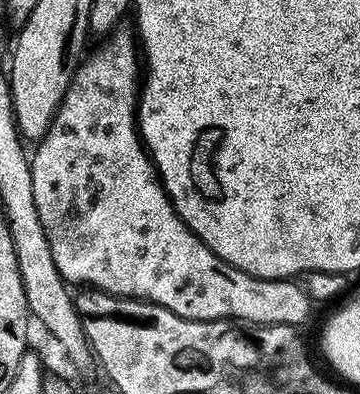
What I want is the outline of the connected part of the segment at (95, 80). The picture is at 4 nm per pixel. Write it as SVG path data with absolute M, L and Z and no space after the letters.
M124 29L109 34L108 39L92 56L81 62L76 69L76 76L56 110L56 116L48 127L44 138L35 144L36 152L31 152L32 188L34 189L34 205L38 209L38 217L42 221L42 229L46 233L46 241L50 245L50 253L54 257L54 265L58 265L58 273L69 284L84 283L85 288L106 291L110 295L125 295L127 299L147 299L150 303L157 303L170 313L178 313L178 317L186 317L194 321L214 321L215 319L230 319L239 321L244 325L255 325L257 328L264 326L290 326L299 328L312 315L314 303L309 299L304 287L295 278L290 279L259 279L257 275L246 273L234 265L230 265L222 257L218 257L184 224L176 211L172 198L164 190L159 175L156 174L156 164L152 162L138 130L138 76L142 71L142 63L138 58L138 47Z

